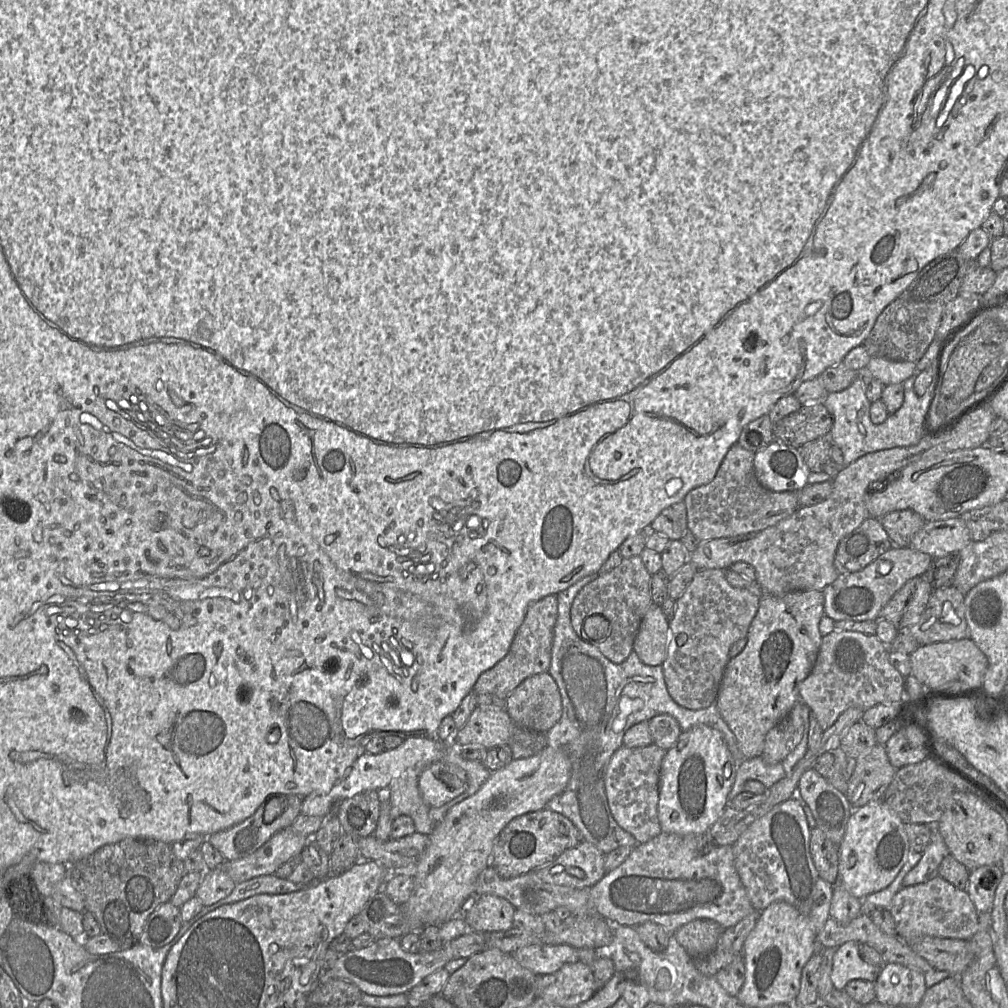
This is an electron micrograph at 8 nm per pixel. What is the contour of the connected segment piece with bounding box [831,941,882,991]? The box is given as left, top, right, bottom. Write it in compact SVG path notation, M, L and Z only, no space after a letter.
M850 941L836 947L831 980L837 990L844 991L845 986L855 979L875 982L880 974L882 967L865 962L858 945L858 942Z

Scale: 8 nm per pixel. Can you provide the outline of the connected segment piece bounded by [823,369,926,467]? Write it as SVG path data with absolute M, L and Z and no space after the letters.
M915 369L914 374L905 380L902 385L906 386L904 402L894 413L889 414L887 419L874 424L870 418L871 402L866 396L864 384L861 378L856 379L848 388L839 392L830 392L823 400L832 419L833 425L828 439L839 447L843 454L843 466L847 466L865 454L895 448L916 445L923 437L922 422L926 415L926 409L922 410L922 403L915 392L915 381L921 372Z

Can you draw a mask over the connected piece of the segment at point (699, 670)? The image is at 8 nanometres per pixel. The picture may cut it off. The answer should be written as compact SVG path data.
M724 570L697 571L685 592L675 601L675 614L669 621L667 656L662 664L668 692L679 705L700 710L716 703L725 668L731 659L729 650L735 642L747 637L750 624L759 608L759 600L760 597L755 593L731 586Z

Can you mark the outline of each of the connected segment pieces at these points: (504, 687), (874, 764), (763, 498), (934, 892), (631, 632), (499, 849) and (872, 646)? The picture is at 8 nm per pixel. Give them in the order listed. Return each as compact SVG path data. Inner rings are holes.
M548 595L531 603L527 608L523 623L518 628L507 655L494 667L479 676L472 691L477 695L493 694L499 698L506 699L526 678L548 672L551 664L553 632L557 615L558 601L556 595Z
M882 744L862 752L856 759L856 768L848 781L845 794L851 808L857 809L869 802L884 800L897 770L890 763Z
M738 444L733 445L714 479L692 489L685 496L683 503L687 512L687 527L699 541L762 531L788 518L799 508L799 491L774 492L758 481L754 472L754 454Z
M940 875L920 884L902 887L892 900L891 914L899 936L906 943L915 942L924 936L968 941L978 929L979 913L969 893L958 889Z
M640 556L623 558L620 565L605 573L599 573L576 595L571 605L571 624L577 636L597 647L609 660L616 664L624 662L633 651L633 644L643 617L653 604L651 576ZM602 615L609 621L609 634L602 639L592 639L584 630L586 619Z
M549 808L512 819L493 843L491 865L503 878L514 878L554 861L565 850L583 841L580 831L566 816Z
M833 631L828 635L822 637L821 647L816 659L816 662L813 666L811 673L801 682L799 686L799 694L802 702L806 703L807 706L815 714L821 728L828 730L838 719L838 717L848 708L855 707L861 709L863 712L870 709L873 706L878 704L891 704L901 702L905 697L905 677L890 663L889 651L887 645L882 643L876 635L866 635L860 632L853 631Z

